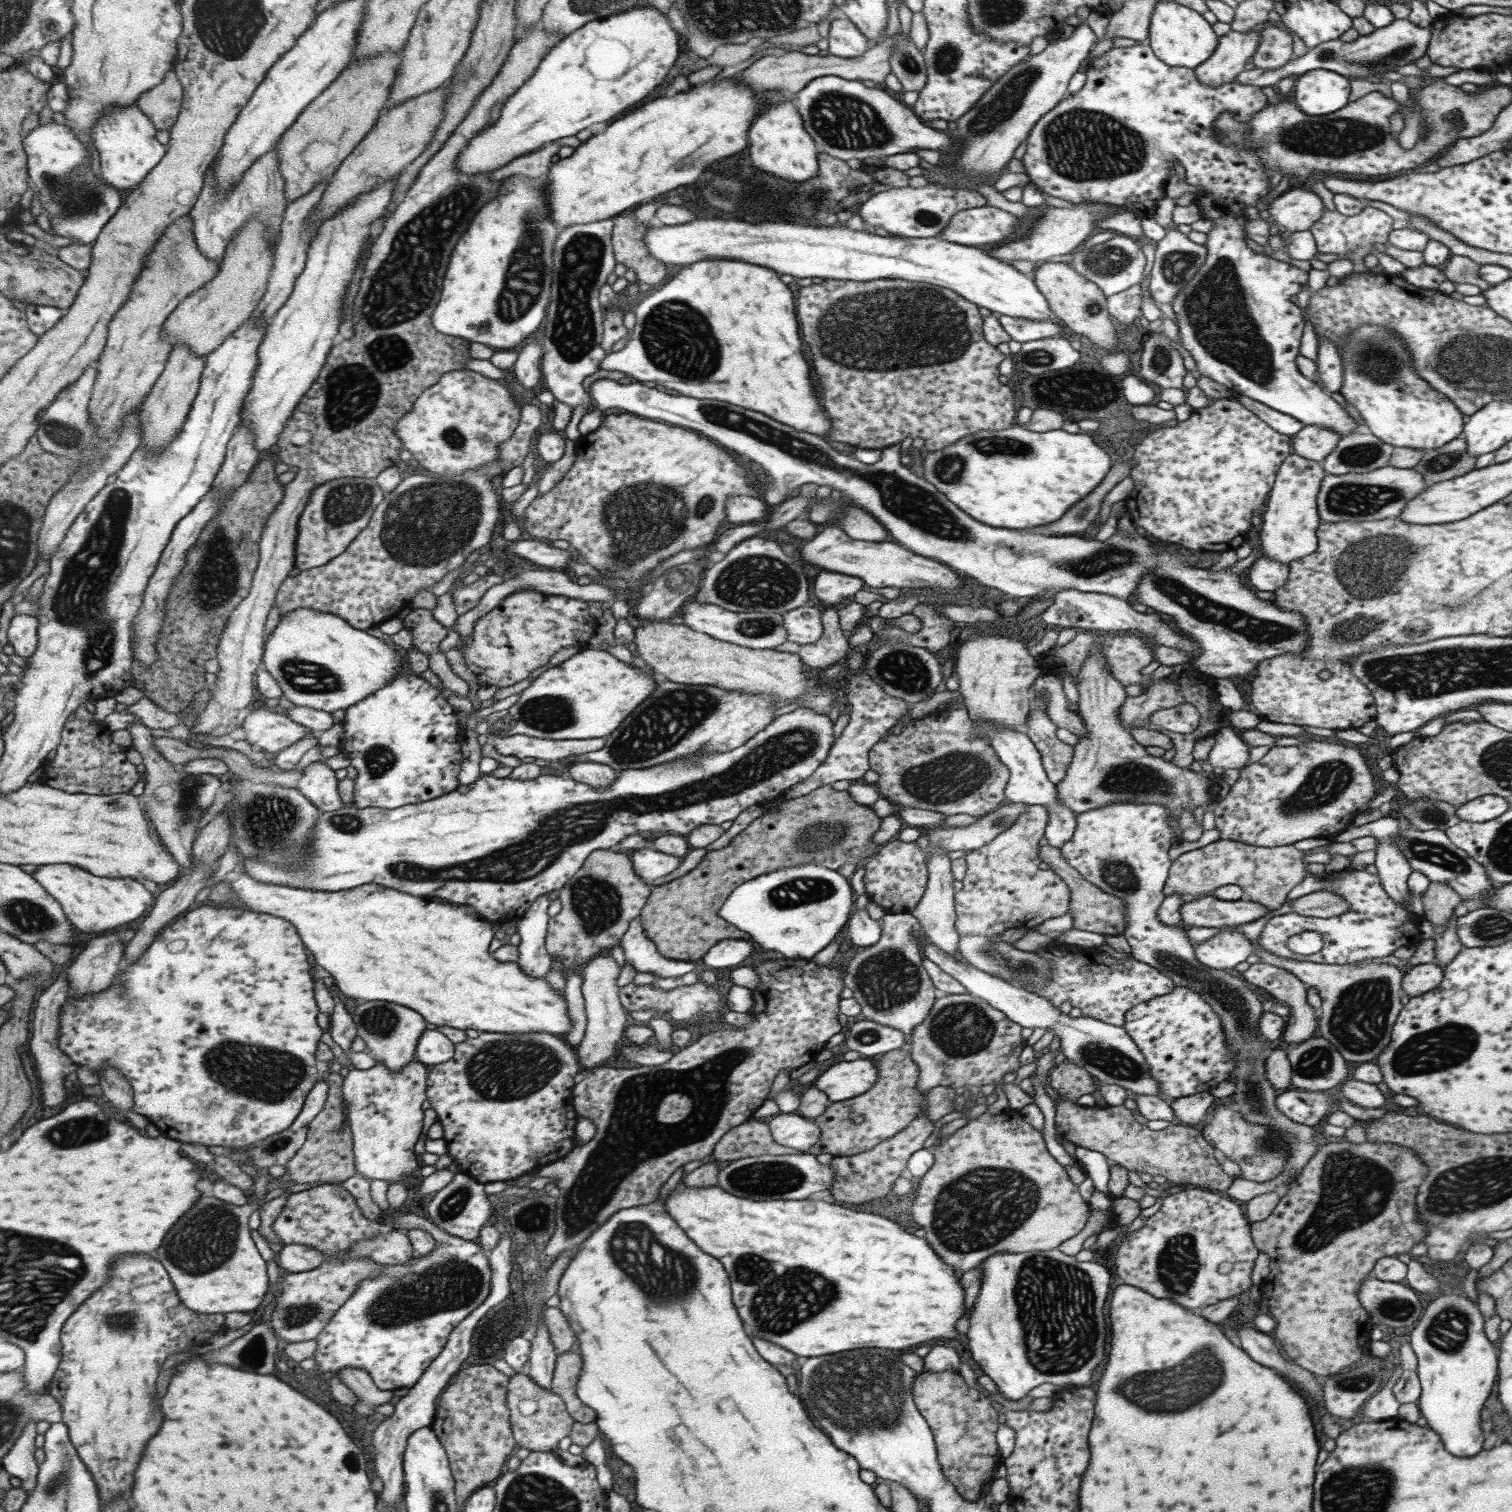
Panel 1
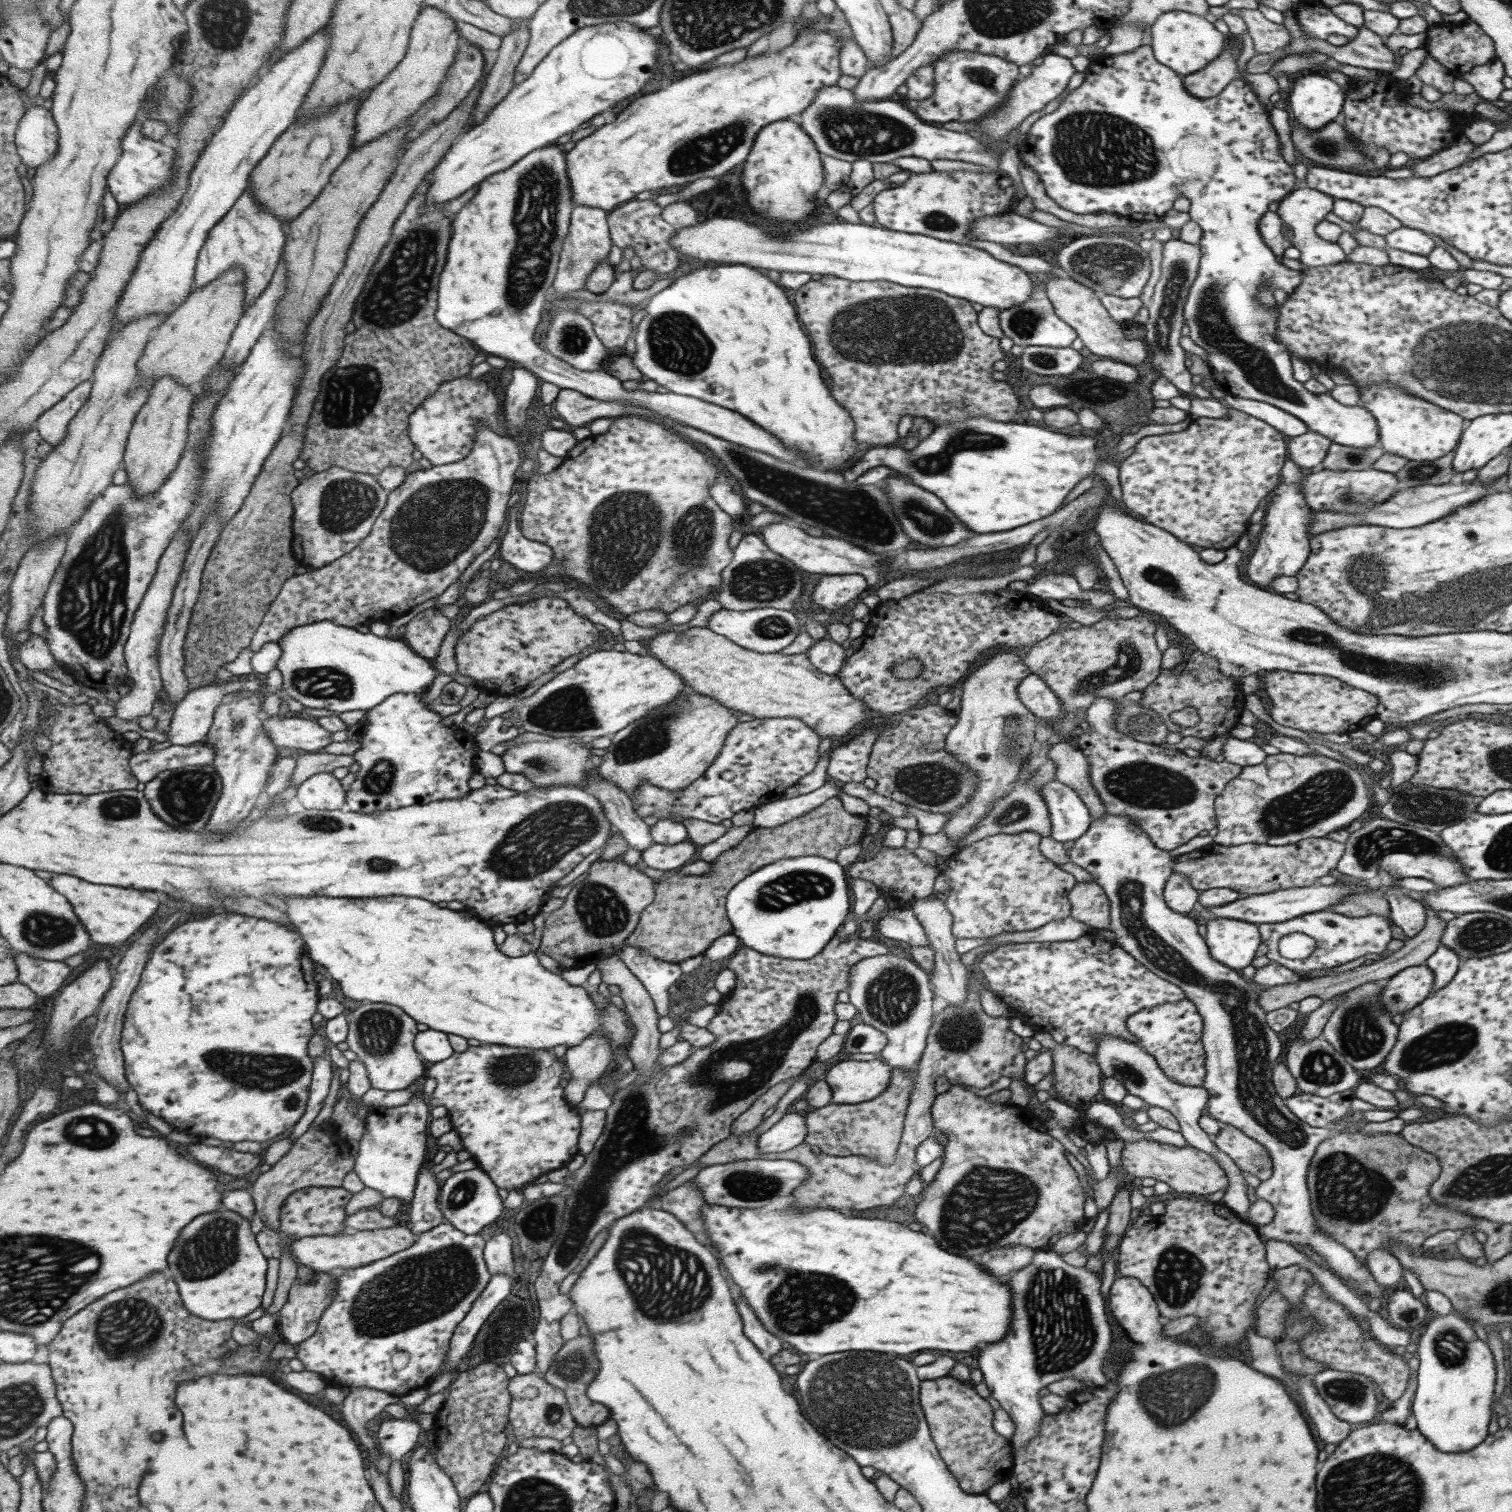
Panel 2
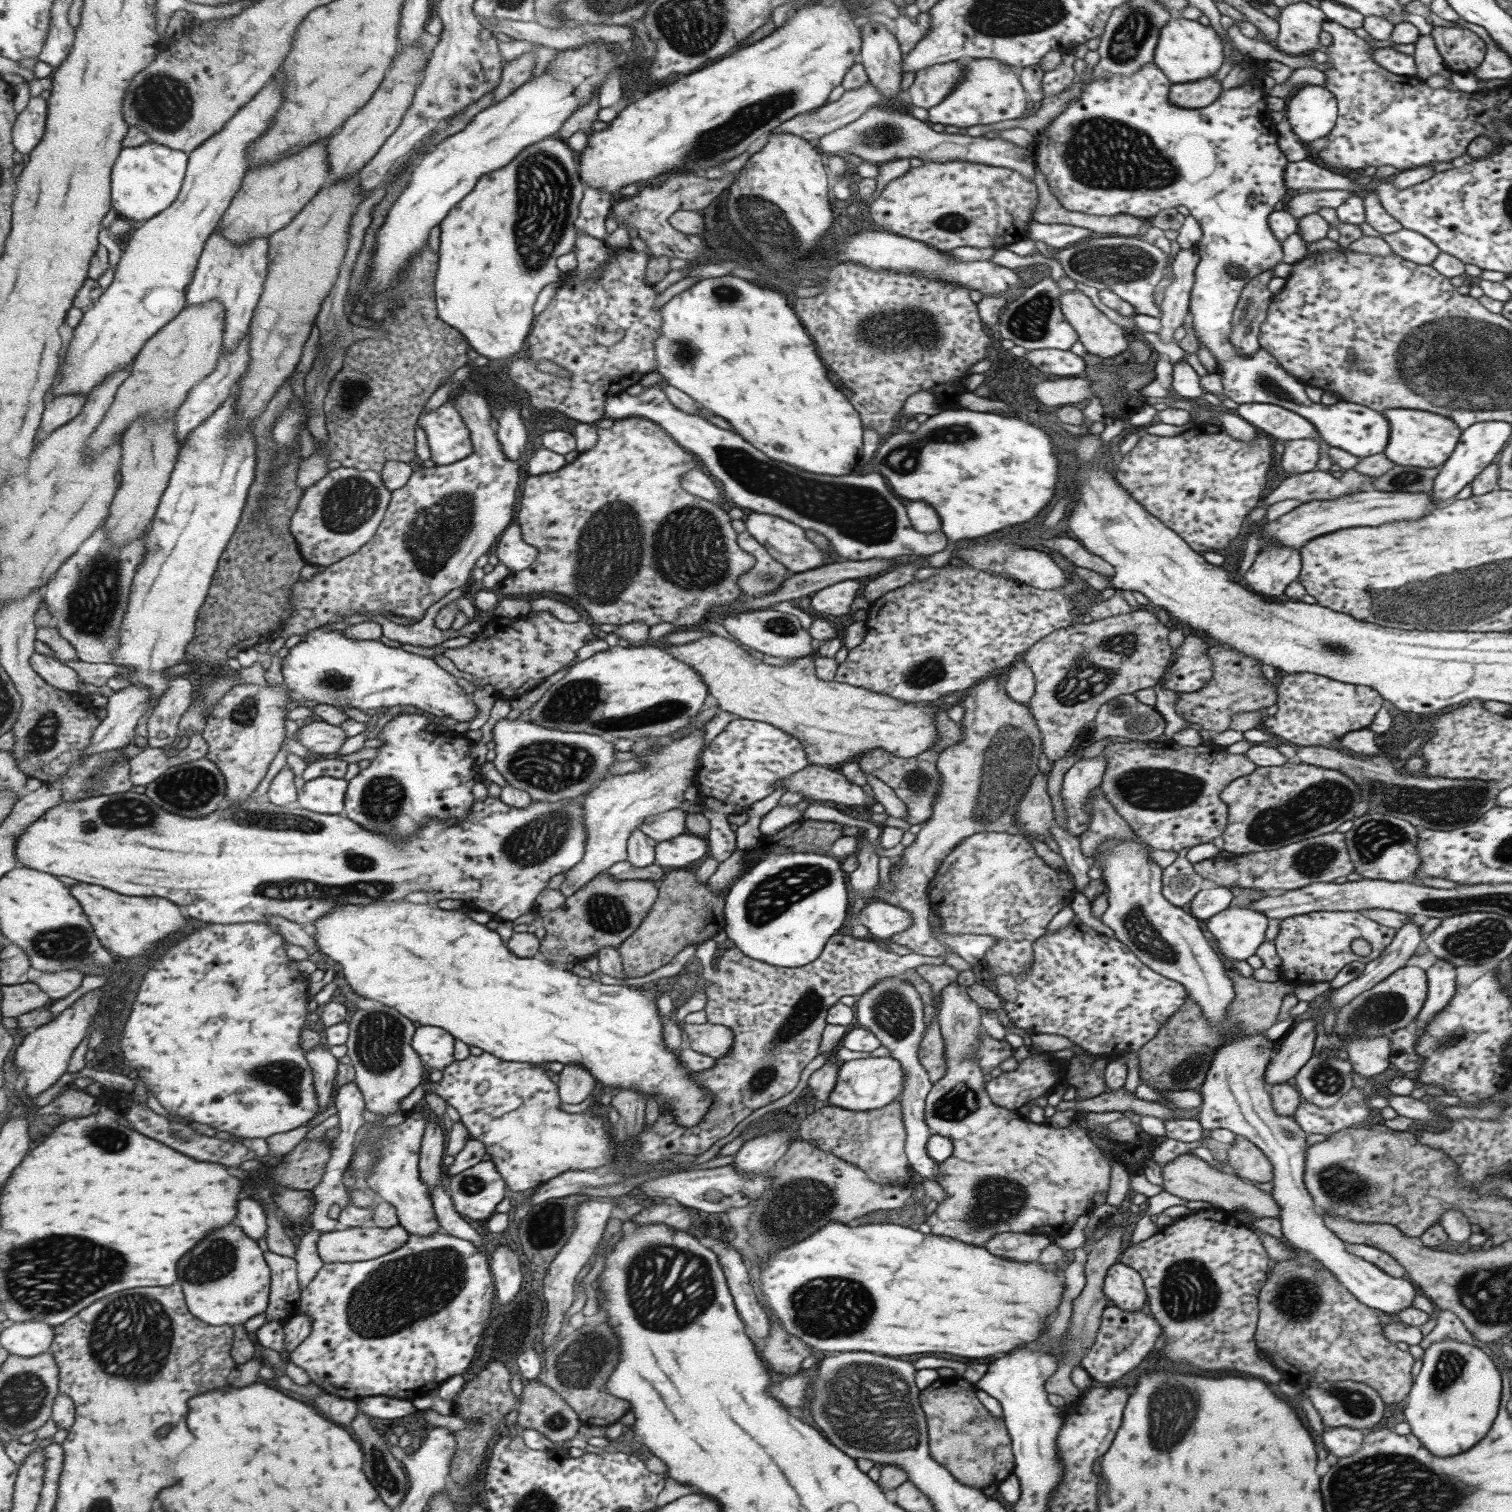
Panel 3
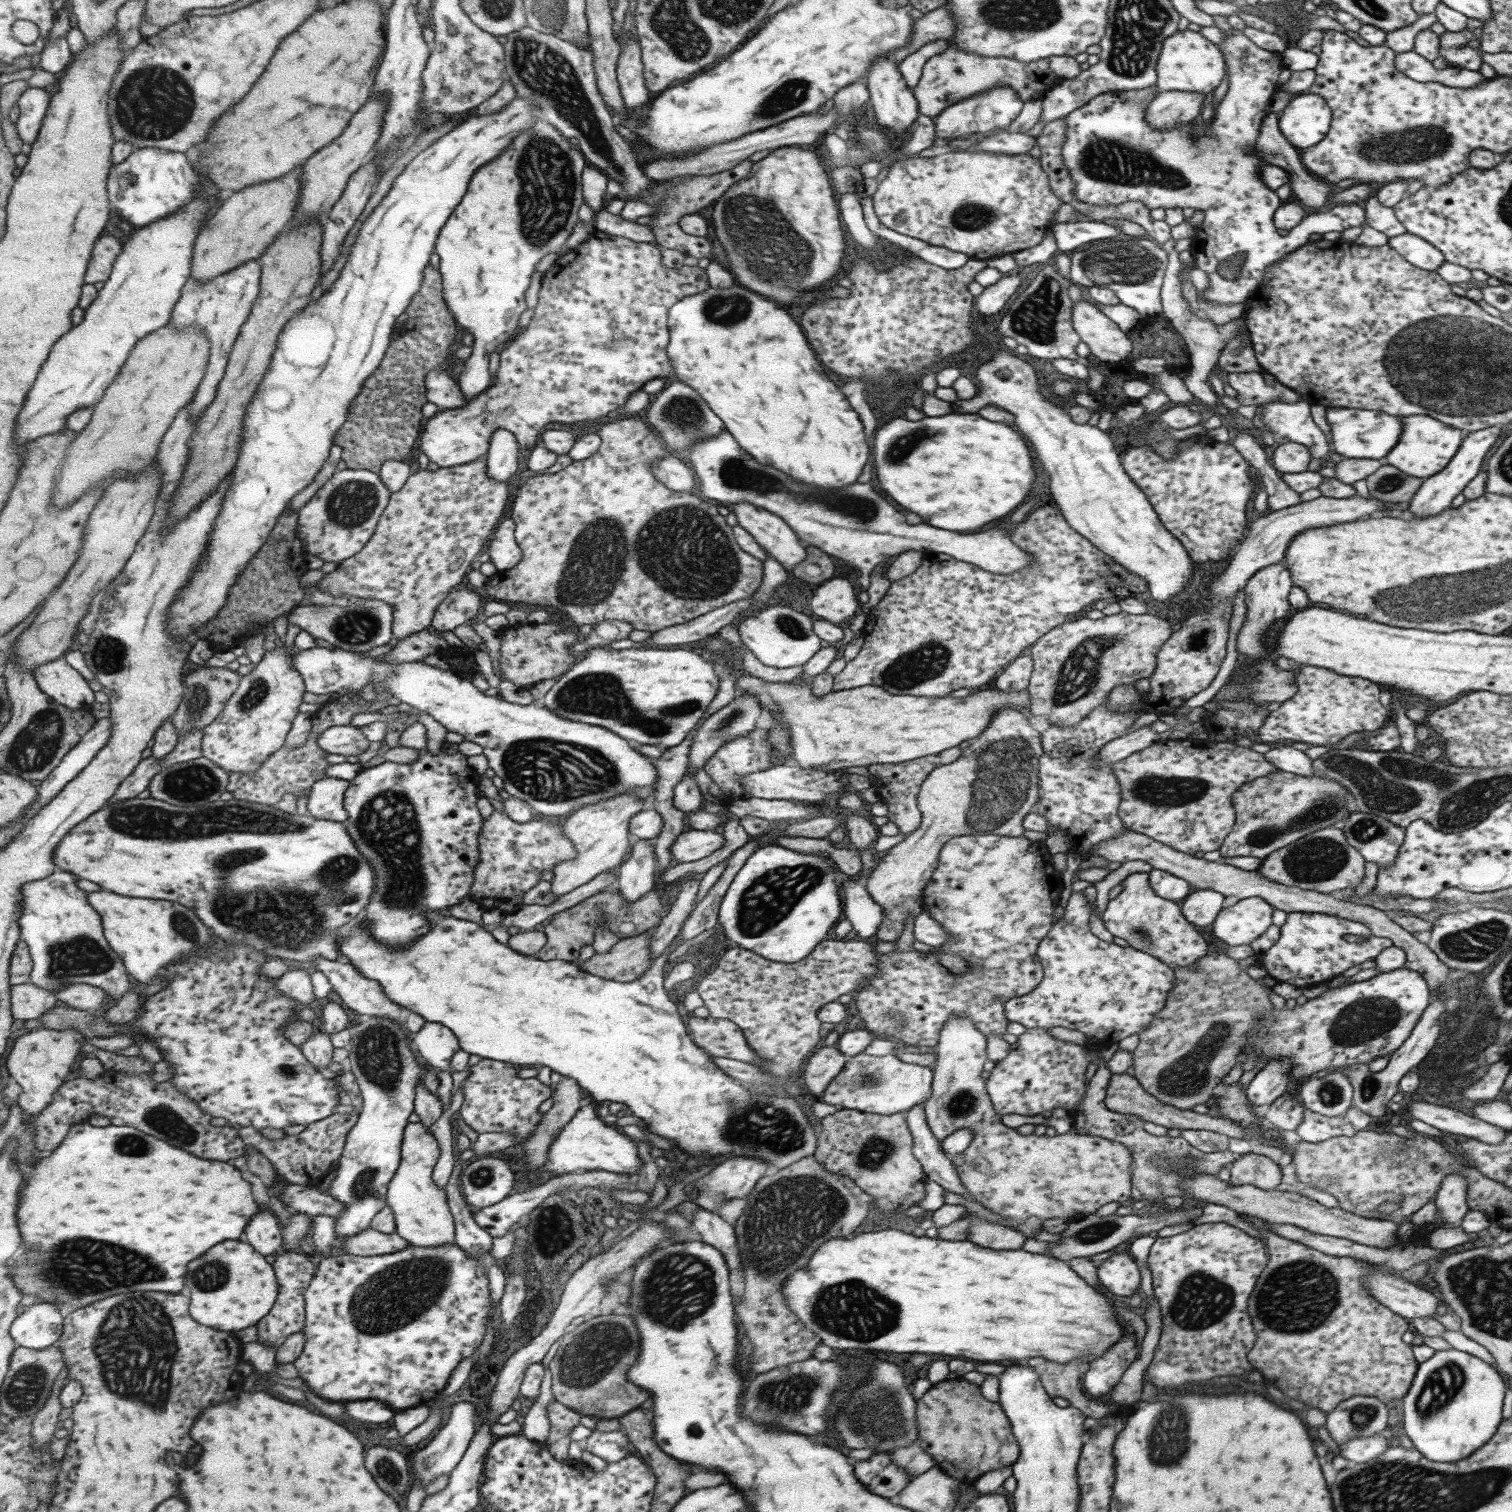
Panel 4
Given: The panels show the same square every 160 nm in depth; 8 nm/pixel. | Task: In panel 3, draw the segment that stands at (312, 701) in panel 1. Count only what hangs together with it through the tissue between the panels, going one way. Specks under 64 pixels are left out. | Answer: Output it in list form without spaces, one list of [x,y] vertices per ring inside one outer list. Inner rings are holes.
[[[316,628],[315,630],[308,631],[304,635],[303,642],[297,644],[295,648],[291,648],[288,652],[287,656],[281,662],[282,674],[284,677],[284,686],[295,696],[303,697],[305,700],[315,700],[321,704],[331,704],[331,706],[349,706],[353,708],[361,709],[362,711],[369,710],[371,708],[377,709],[390,706],[415,706],[419,709],[422,709],[425,712],[431,713],[438,717],[445,718],[446,722],[450,722],[450,720],[455,719],[457,722],[470,722],[479,714],[479,710],[477,710],[477,706],[473,704],[471,701],[471,693],[467,692],[458,682],[458,679],[455,676],[452,676],[447,672],[447,670],[443,670],[435,660],[431,657],[420,656],[419,654],[412,654],[411,652],[407,652],[407,650],[403,650],[403,648],[392,647],[391,645],[383,644],[379,640],[359,640],[354,639],[347,634],[345,634],[341,630],[327,630],[325,628]]]

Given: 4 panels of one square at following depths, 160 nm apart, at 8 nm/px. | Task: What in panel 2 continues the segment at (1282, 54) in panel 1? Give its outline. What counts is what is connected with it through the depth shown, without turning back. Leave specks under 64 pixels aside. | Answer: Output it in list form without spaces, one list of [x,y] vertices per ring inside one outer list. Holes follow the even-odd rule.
[[[1242,9],[1242,20],[1246,24],[1249,38],[1256,54],[1271,54],[1278,52],[1289,42],[1289,32],[1282,25],[1269,22],[1258,9]]]

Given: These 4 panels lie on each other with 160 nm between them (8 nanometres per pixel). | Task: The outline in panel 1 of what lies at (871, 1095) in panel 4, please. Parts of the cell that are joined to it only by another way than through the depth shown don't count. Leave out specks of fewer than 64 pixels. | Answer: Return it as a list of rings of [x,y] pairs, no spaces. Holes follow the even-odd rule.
[[[859,1058],[828,1065],[814,1078],[811,1086],[822,1090],[832,1103],[866,1093],[876,1080],[877,1069],[873,1059]]]

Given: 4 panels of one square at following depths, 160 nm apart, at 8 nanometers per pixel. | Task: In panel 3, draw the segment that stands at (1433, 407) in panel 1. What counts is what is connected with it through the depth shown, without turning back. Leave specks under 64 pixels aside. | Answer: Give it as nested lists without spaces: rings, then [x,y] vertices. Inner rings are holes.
[[[1393,408],[1380,413],[1389,423],[1389,442],[1383,454],[1394,465],[1419,468],[1439,467],[1447,460],[1459,441],[1460,429],[1447,417],[1425,410]]]

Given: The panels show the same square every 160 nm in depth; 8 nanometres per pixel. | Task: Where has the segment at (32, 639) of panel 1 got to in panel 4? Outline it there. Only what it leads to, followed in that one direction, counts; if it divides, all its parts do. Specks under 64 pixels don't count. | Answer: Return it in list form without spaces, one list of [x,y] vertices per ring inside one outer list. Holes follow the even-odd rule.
[[[63,658],[41,665],[34,673],[43,692],[60,705],[77,710],[95,702],[89,681]]]

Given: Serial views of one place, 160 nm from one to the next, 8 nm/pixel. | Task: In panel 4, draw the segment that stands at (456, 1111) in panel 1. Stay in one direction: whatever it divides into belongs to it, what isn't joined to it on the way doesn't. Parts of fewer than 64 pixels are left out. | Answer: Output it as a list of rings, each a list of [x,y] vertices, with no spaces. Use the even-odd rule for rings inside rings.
[[[481,1058],[476,1065],[472,1067],[468,1067],[464,1072],[464,1078],[455,1084],[456,1089],[458,1089],[457,1085],[461,1084],[462,1094],[464,1094],[464,1101],[462,1103],[461,1108],[459,1109],[462,1118],[465,1120],[466,1124],[476,1131],[477,1133],[483,1134],[483,1132],[511,1132],[516,1134],[516,1143],[521,1144],[521,1142],[526,1142],[526,1140],[530,1140],[530,1138],[534,1135],[535,1131],[537,1131],[537,1127],[539,1127],[539,1123],[543,1120],[544,1114],[539,1112],[539,1108],[541,1108],[541,1104],[545,1102],[545,1100],[549,1100],[549,1098],[553,1098],[553,1088],[550,1085],[543,1084],[539,1078],[530,1077],[530,1078],[519,1078],[517,1076],[517,1072],[519,1072],[520,1066],[516,1066],[513,1063],[496,1061],[493,1059],[483,1059]],[[594,1104],[580,1106],[573,1118],[561,1126],[561,1132],[555,1133],[544,1170],[554,1175],[586,1171],[607,1171],[629,1176],[638,1173],[642,1162],[638,1159],[636,1142],[606,1125],[595,1113]]]

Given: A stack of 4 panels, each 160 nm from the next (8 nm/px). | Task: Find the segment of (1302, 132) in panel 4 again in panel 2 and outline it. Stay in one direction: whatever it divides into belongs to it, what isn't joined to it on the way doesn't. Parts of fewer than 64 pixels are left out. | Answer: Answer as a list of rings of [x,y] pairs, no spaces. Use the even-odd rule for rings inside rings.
[[[1312,71],[1295,80],[1287,102],[1297,123],[1306,129],[1317,130],[1338,119],[1344,93],[1335,81],[1320,71]]]

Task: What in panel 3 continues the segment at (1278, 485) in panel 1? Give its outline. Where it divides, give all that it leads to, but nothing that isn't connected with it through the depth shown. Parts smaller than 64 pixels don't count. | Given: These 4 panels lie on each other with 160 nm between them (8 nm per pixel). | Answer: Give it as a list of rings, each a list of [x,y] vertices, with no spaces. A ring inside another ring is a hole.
[[[1269,543],[1257,553],[1243,580],[1257,594],[1270,599],[1283,598],[1286,586],[1300,573],[1300,562],[1298,549]]]

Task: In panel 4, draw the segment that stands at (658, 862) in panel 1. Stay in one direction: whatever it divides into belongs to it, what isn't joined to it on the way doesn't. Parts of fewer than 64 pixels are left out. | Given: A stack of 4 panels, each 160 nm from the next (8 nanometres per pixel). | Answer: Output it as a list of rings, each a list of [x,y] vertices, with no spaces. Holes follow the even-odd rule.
[[[684,830],[671,843],[671,857],[674,864],[694,862],[705,858],[723,846],[725,834],[716,830]]]

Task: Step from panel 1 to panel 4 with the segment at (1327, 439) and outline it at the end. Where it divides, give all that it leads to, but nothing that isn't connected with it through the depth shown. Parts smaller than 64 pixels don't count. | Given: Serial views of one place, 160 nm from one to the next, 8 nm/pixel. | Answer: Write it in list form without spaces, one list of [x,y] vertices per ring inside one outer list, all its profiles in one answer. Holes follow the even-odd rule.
[[[1284,442],[1273,450],[1272,467],[1281,473],[1295,474],[1307,471],[1307,464],[1312,456],[1305,446],[1295,442]]]

